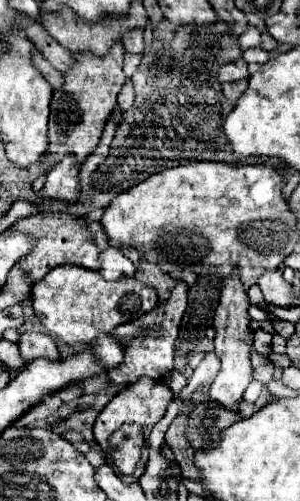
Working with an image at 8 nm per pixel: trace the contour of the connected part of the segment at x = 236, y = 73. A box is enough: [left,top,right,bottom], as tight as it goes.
[219,58,249,84]

